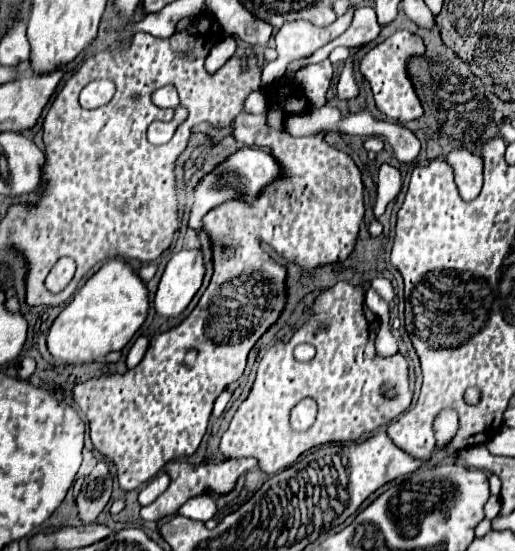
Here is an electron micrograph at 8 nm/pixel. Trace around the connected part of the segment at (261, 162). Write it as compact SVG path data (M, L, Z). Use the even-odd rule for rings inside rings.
M243 148L233 156L229 156L223 164L219 164L211 174L207 174L201 180L201 184L195 188L195 204L193 204L191 216L203 218L211 208L229 200L243 200L251 204L269 182L279 178L279 174L281 174L281 168L269 152L263 152L259 148Z

